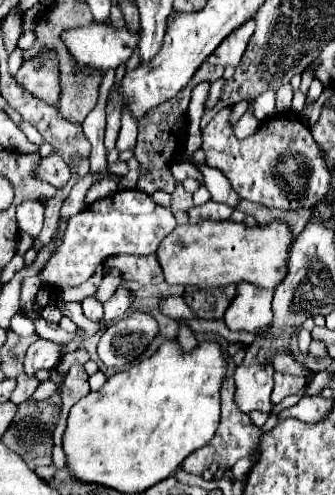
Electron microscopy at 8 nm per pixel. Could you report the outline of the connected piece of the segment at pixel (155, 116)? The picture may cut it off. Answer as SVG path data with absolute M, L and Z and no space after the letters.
M204 62L202 67L196 71L196 75L192 77L192 83L188 83L188 87L184 87L184 91L180 91L180 95L168 99L168 103L160 103L160 107L156 107L156 111L150 111L148 115L144 115L144 119L138 121L138 139L136 139L136 147L134 147L134 157L138 159L142 169L148 169L146 175L140 175L138 179L138 189L144 193L154 193L158 189L172 193L176 189L176 179L172 177L170 165L176 163L178 159L184 157L184 141L186 141L186 131L188 131L188 103L190 103L190 95L192 89L202 83L202 81L216 81L220 79L224 73L224 67L212 67L208 62Z

